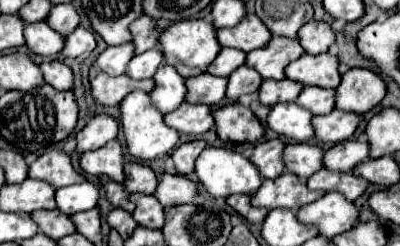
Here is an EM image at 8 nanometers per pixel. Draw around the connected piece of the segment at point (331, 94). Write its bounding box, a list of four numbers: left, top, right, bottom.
[295,87,335,115]

